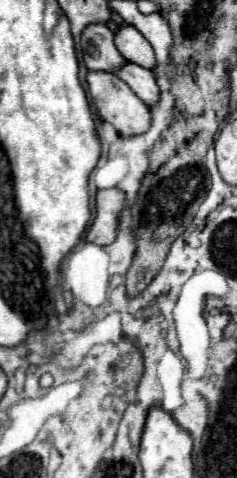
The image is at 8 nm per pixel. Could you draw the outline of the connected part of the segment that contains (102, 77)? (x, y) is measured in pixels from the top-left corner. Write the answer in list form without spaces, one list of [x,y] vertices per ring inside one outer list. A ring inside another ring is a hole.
[[[88,71],[86,81],[88,93],[100,117],[112,123],[120,135],[148,131],[150,109],[128,85],[124,85],[124,81],[108,71]]]

